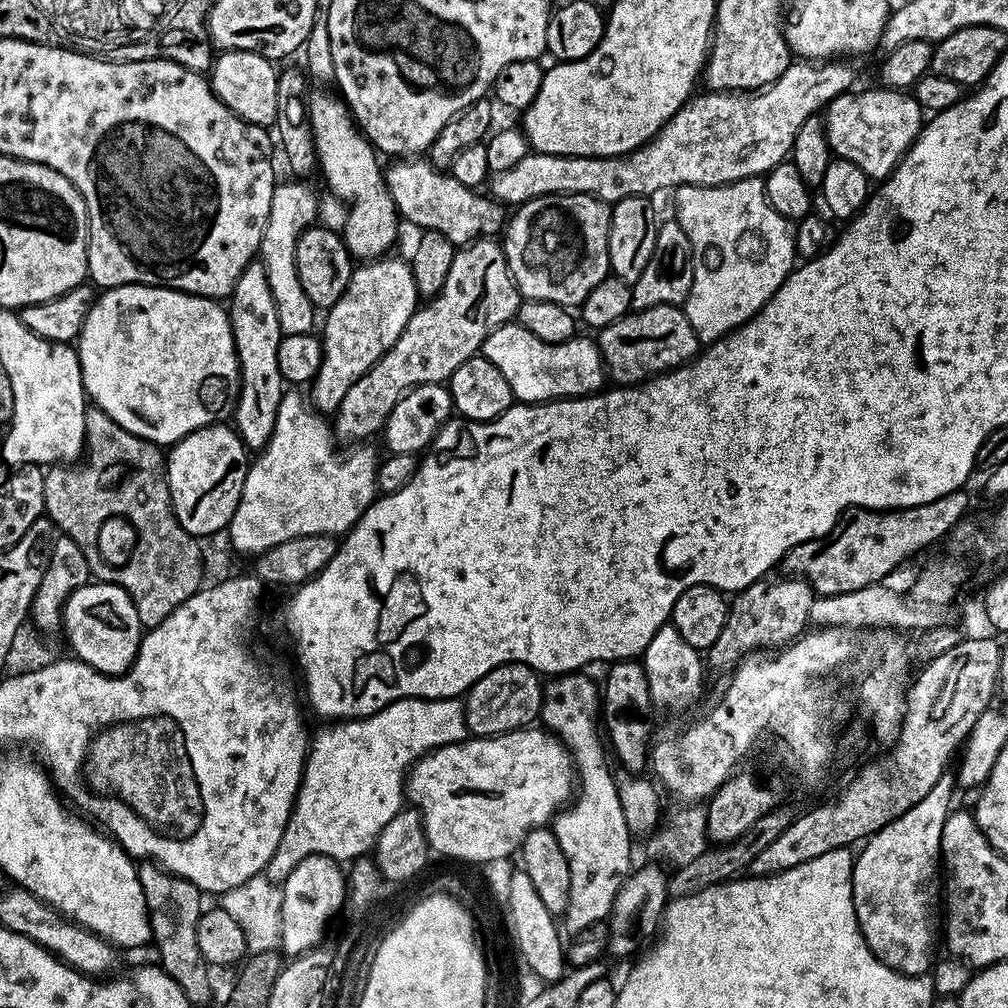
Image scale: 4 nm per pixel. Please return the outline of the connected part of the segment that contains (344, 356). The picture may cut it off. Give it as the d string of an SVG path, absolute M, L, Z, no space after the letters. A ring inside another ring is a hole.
M392 254L353 267L352 277L338 302L327 309L322 331L324 357L322 366L310 382L310 403L321 414L332 414L339 409L346 390L362 378L378 362L398 334L406 330L406 322L418 307L414 274L407 259L395 260Z

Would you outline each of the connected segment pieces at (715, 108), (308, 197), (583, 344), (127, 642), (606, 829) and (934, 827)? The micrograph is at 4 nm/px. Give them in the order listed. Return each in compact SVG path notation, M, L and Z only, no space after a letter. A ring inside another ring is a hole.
M840 58L831 62L794 62L773 84L754 92L701 91L686 101L648 143L626 156L559 156L532 152L522 158L522 162L510 166L510 170L491 173L487 191L493 200L499 200L505 206L519 206L528 200L554 194L586 194L611 206L622 198L652 198L663 188L675 190L683 184L732 184L751 176L763 177L771 168L789 159L794 134L798 134L802 122L817 115L831 100L855 85L852 83L856 80L856 72L848 64L851 63Z
M292 182L296 184L283 185L282 190L277 190L274 198L270 198L270 218L266 222L266 230L262 234L260 243L259 259L262 261L266 270L266 282L270 282L270 294L274 294L274 302L278 306L278 322L280 331L283 335L306 334L312 332L316 316L318 320L317 309L312 307L310 298L306 298L306 290L302 290L302 282L298 282L298 266L296 265L296 247L298 238L307 228L313 227L316 220L316 196L312 193L311 183Z
M509 322L498 326L489 334L482 354L487 360L494 362L494 366L498 366L498 370L502 370L502 378L506 378L506 382L510 382L510 390L517 401L526 404L543 404L550 400L566 400L573 396L590 396L605 387L606 369L604 359L600 357L599 343L595 339L580 339L573 338L557 344L542 342L542 338L530 334L530 330L526 330L526 326L522 326L518 322Z
M89 582L71 592L64 603L62 632L68 635L68 644L76 651L73 652L75 659L105 672L107 676L118 676L127 672L138 654L142 625L138 610L126 590L116 584Z
M570 672L551 677L544 684L544 701L538 717L539 723L553 736L558 737L572 755L574 776L578 781L574 799L556 813L550 824L552 833L558 838L558 846L562 846L562 854L566 854L566 862L570 866L570 902L566 902L566 910L562 913L562 928L569 937L577 936L579 932L586 930L586 926L594 926L594 922L608 919L618 890L634 868L634 840L623 817L618 790L615 788L614 768L613 765L608 765L609 753L606 751L606 740L602 735L602 692L597 681L595 684L590 677L584 675L588 674Z
M945 774L934 786L934 790L930 790L926 798L922 798L922 802L918 802L863 841L859 849L861 852L858 852L852 866L852 897L860 933L883 964L906 976L923 976L934 964L932 951L936 948L936 936L938 940L936 907L941 907L942 904L940 843L942 826L946 826L946 818L953 807L952 788L954 789L953 777Z

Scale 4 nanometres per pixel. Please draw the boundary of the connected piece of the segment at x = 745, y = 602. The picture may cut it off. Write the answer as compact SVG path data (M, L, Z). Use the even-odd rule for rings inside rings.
M779 575L755 580L731 597L726 626L722 626L718 642L706 649L706 664L711 671L713 668L716 672L731 674L745 656L761 650L787 648L793 640L799 640L804 635L810 624L813 590L799 576Z

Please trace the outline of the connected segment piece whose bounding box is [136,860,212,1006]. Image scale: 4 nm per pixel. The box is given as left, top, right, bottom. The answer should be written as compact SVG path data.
M155 860L143 861L137 867L138 882L142 882L142 894L146 894L146 910L152 927L151 943L156 944L156 952L160 955L159 967L163 968L193 1006L208 1004L212 1000L212 976L210 965L202 958L202 950L198 950L198 918L202 911L202 893L194 882L167 872Z

